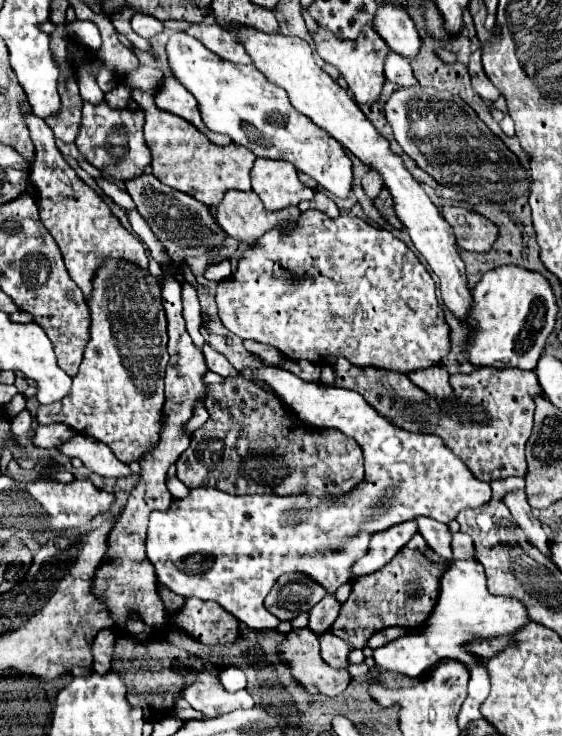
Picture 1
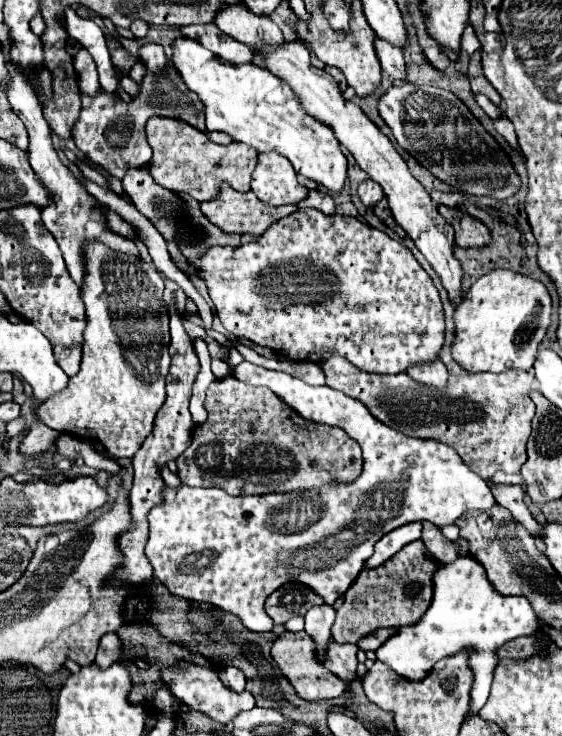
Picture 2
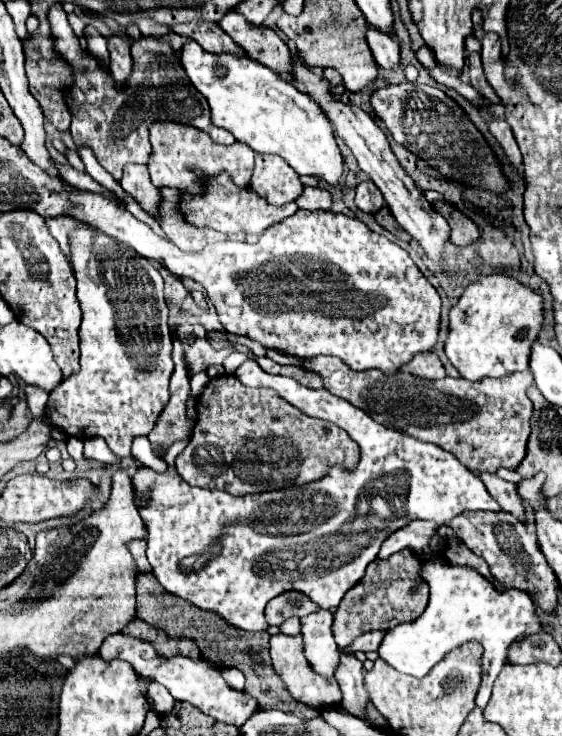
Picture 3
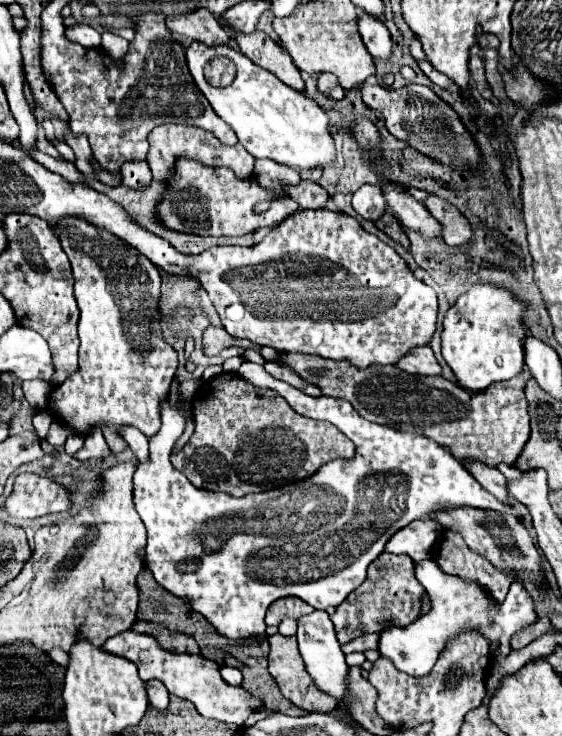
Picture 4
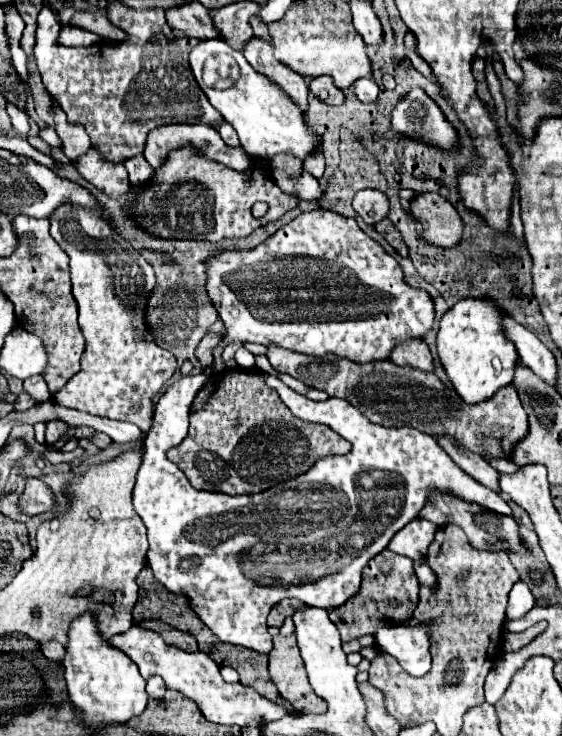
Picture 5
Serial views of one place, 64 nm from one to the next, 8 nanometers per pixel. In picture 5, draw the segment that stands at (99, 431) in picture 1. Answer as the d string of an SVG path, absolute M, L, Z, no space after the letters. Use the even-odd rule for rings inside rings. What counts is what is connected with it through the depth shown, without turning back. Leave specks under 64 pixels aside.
M62 204L52 212L50 234L58 240L60 248L70 256L72 272L72 292L78 302L78 322L86 338L86 352L82 358L82 370L72 376L72 380L54 394L54 400L62 406L76 408L94 416L104 416L110 420L126 420L136 424L140 430L152 428L152 396L162 388L166 380L172 378L176 370L176 358L172 352L150 342L152 332L144 328L144 308L150 290L154 288L154 270L138 254L130 242L118 236L106 220L100 220L100 212L88 212L76 204Z

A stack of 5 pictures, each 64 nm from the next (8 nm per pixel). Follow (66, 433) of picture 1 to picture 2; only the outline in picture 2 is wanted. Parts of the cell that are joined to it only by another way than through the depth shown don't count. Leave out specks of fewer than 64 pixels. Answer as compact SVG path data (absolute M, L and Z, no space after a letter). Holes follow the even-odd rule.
M38 418L34 420L34 424L30 426L28 434L24 436L24 440L18 444L18 452L24 458L34 458L38 454L44 454L46 450L50 450L54 446L54 442L58 440L60 432L48 428L46 424L42 424Z

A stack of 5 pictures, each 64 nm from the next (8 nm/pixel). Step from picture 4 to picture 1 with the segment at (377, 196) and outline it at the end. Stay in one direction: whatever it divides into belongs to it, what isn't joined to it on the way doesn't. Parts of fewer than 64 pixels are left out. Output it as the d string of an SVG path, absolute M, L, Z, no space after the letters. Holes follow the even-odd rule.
M368 170L366 176L362 178L362 188L364 188L364 192L366 192L366 196L370 200L376 200L376 196L382 190L382 178L380 178L380 174L374 172L374 170Z

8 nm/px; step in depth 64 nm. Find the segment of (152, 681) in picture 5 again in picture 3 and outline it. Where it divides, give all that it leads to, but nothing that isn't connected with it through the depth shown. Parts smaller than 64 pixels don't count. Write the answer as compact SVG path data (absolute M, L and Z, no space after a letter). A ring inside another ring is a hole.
M150 682L148 686L148 692L146 692L146 698L150 702L150 708L158 714L166 714L166 712L172 712L174 708L174 698L172 694L162 686L162 684L156 684L156 682Z

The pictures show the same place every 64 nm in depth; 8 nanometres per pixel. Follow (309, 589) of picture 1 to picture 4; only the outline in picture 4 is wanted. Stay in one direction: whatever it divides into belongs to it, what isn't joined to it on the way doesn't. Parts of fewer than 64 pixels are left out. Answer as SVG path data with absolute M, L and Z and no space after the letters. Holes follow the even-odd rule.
M288 596L288 598L280 598L276 602L272 602L272 606L268 608L266 614L266 624L268 626L278 626L284 618L298 618L304 616L306 610L312 610L304 600Z

